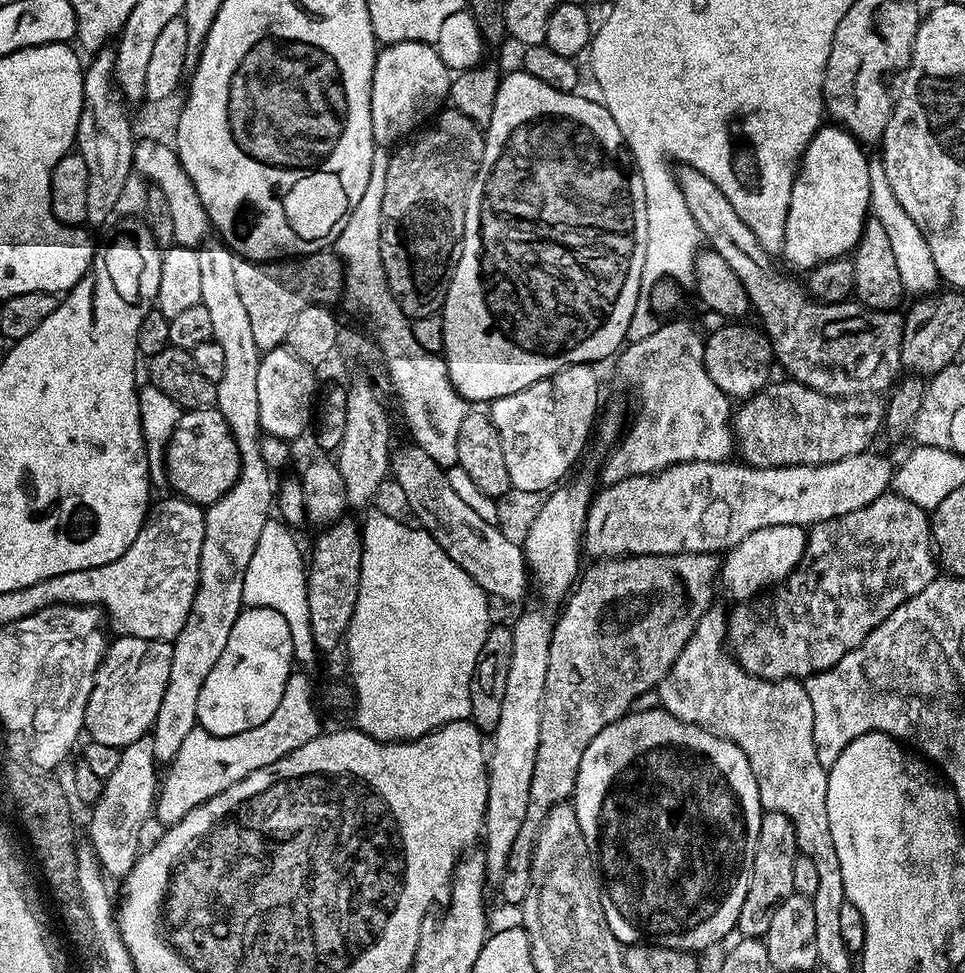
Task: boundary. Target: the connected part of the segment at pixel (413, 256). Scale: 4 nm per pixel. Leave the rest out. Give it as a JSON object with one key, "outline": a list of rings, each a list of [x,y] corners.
{"outline":[[[452,106],[441,111],[431,123],[421,127],[407,142],[401,143],[389,158],[382,195],[382,266],[385,267],[389,290],[411,321],[435,316],[444,307],[452,275],[462,254],[466,202],[468,191],[482,162],[484,133],[485,129],[481,125],[470,122],[466,114]]]}

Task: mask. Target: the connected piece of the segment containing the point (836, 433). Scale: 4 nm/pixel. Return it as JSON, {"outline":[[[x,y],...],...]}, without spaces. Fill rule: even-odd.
{"outline":[[[784,378],[781,384],[769,383],[743,401],[732,417],[732,435],[739,459],[751,468],[785,468],[799,464],[829,464],[873,447],[872,439],[882,432],[885,401],[879,395],[827,396],[797,380]]]}

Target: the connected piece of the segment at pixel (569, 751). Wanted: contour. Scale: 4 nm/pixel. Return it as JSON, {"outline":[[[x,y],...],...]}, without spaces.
{"outline":[[[679,552],[678,554],[650,554],[649,556],[617,556],[615,560],[597,559],[593,568],[585,567],[582,575],[574,585],[574,591],[567,597],[563,605],[564,613],[555,617],[552,629],[552,641],[550,642],[550,666],[546,666],[546,690],[542,698],[542,735],[538,738],[538,758],[534,758],[534,778],[530,778],[530,802],[526,806],[526,822],[522,822],[522,830],[518,830],[518,838],[514,838],[514,847],[510,850],[510,862],[504,872],[502,882],[498,886],[500,896],[508,904],[523,905],[526,894],[530,890],[530,866],[536,839],[540,833],[540,827],[544,825],[546,814],[556,804],[563,804],[575,793],[576,779],[578,778],[578,766],[582,766],[582,754],[586,754],[586,746],[606,730],[615,720],[629,715],[632,703],[639,696],[644,696],[648,691],[655,689],[663,682],[664,676],[674,666],[678,654],[690,642],[690,634],[698,626],[698,622],[704,617],[705,612],[713,605],[712,587],[718,584],[718,573],[721,571],[722,560],[719,555],[710,552]]]}

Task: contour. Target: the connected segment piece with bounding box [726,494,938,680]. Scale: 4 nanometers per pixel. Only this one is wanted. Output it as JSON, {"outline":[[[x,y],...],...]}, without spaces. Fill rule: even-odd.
{"outline":[[[897,494],[879,496],[878,498],[874,498],[874,502],[870,502],[870,506],[862,506],[862,510],[854,510],[850,514],[842,514],[838,518],[830,518],[826,522],[818,522],[811,525],[807,529],[807,534],[806,550],[802,554],[798,566],[789,574],[787,580],[775,585],[767,594],[753,599],[751,602],[737,603],[735,605],[736,609],[727,615],[728,639],[726,644],[730,649],[731,655],[744,671],[752,676],[761,676],[763,680],[807,678],[813,676],[815,672],[824,672],[827,668],[833,668],[847,652],[854,650],[858,646],[862,646],[865,638],[879,624],[886,622],[886,618],[890,618],[890,614],[894,614],[894,610],[898,610],[898,606],[902,606],[902,602],[906,602],[910,598],[914,598],[914,594],[926,590],[926,586],[930,586],[930,582],[936,579],[938,575],[938,560],[934,555],[932,522],[929,513],[925,509],[919,508],[914,502],[908,501],[906,498]]]}

